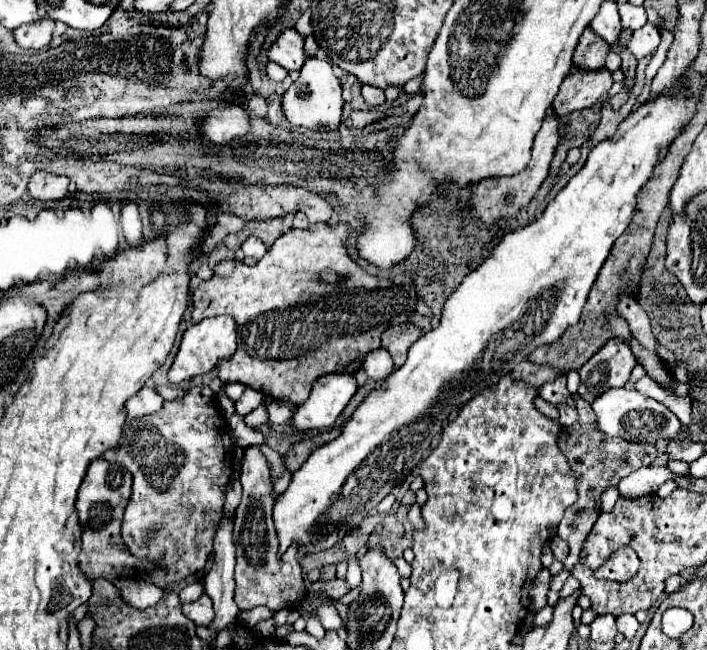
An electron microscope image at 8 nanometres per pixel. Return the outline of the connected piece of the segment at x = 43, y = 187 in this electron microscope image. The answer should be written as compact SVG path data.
M37 171L27 185L27 195L39 201L51 201L51 199L59 201L69 195L67 187L69 187L67 177L57 177L45 171Z

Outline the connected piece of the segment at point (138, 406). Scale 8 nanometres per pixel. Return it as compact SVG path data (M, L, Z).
M147 383L127 401L127 421L133 421L149 413L157 413L161 405L163 405L163 397L155 391L153 383Z

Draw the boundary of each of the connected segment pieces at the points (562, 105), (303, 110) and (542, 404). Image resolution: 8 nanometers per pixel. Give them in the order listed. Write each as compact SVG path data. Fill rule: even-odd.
M607 69L601 71L575 71L565 77L561 89L553 101L555 115L563 117L567 113L595 105L599 99L607 97L613 79Z
M309 57L305 65L301 67L299 79L285 91L283 95L283 115L291 125L301 125L311 131L325 129L335 131L341 125L341 109L343 109L343 97L341 97L341 83L333 73L333 67L327 61L321 61L317 57Z
M535 397L535 407L539 409L539 413L543 413L545 417L549 417L549 419L559 419L559 413L557 413L557 407L555 405L551 405L551 403L547 403L547 401L541 401L541 397Z

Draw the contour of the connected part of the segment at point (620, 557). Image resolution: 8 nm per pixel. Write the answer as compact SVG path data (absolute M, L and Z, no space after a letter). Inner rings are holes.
M621 547L617 549L593 577L597 579L607 579L607 581L629 581L639 569L639 557L633 549Z

